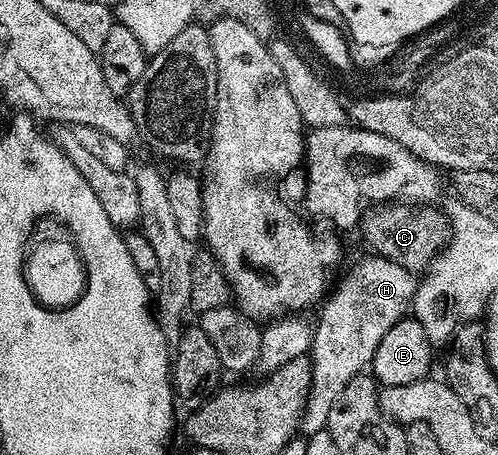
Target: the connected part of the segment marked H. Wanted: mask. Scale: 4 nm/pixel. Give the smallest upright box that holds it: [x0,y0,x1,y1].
[301,256,418,436]

